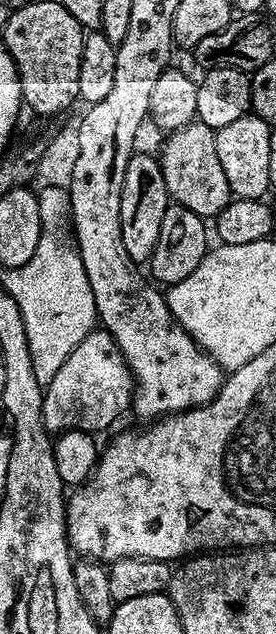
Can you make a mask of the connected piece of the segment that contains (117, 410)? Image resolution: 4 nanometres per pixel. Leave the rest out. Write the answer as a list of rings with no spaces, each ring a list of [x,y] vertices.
[[[95,329],[68,353],[68,361],[60,365],[56,377],[45,384],[42,393],[42,420],[47,431],[61,433],[64,431],[88,431],[99,433],[105,427],[110,427],[125,411],[129,412],[134,397],[134,375],[130,372],[130,366],[126,364],[126,358],[122,350],[116,345],[116,341],[104,329]]]

